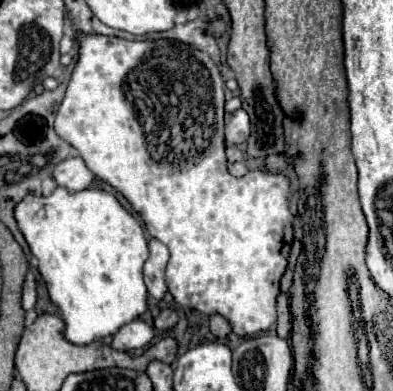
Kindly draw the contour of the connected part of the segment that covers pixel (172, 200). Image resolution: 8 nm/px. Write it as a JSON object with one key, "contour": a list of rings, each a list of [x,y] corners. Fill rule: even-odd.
{"contour":[[[79,34],[81,42],[81,56],[75,64],[73,76],[69,80],[67,94],[59,106],[57,120],[55,120],[55,132],[67,140],[79,156],[85,160],[87,168],[101,178],[103,182],[111,184],[119,194],[127,198],[131,208],[141,216],[145,222],[147,232],[151,238],[163,242],[169,252],[169,264],[167,264],[167,288],[173,296],[173,300],[185,308],[193,308],[199,312],[221,314],[229,320],[231,328],[239,336],[255,336],[259,332],[265,332],[271,328],[271,324],[277,320],[277,294],[279,294],[279,280],[287,268],[289,250],[293,242],[293,214],[289,212],[289,178],[285,176],[285,168],[291,168],[285,154],[271,154],[271,158],[265,158],[263,168],[249,172],[249,178],[233,178],[227,170],[227,158],[225,158],[225,146],[223,146],[223,82],[217,64],[211,60],[209,54],[197,50],[195,60],[195,48],[173,42],[173,40],[141,40],[141,42],[129,42],[123,38],[109,38],[109,36],[91,36],[91,34]]]}

